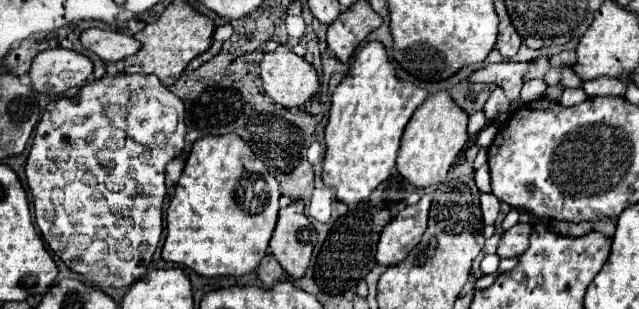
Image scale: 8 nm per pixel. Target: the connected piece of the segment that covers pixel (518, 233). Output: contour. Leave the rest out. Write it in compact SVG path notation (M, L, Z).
M516 224L510 230L506 230L500 240L500 246L498 246L498 256L500 258L514 258L514 256L524 254L528 248L530 232L532 232L530 224Z

